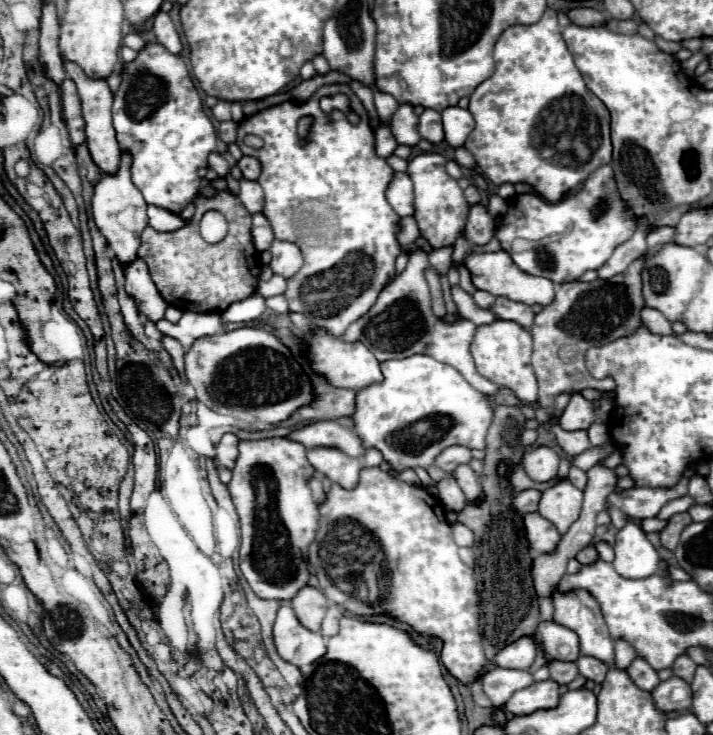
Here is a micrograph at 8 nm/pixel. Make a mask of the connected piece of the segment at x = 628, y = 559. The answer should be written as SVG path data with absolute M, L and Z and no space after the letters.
M628 522L616 534L614 568L624 578L646 578L658 572L658 552L648 542L644 530Z

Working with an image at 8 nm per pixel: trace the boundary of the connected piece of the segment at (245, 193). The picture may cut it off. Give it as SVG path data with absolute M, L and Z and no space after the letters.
M240 180L240 200L250 214L262 212L264 208L264 192L256 180Z

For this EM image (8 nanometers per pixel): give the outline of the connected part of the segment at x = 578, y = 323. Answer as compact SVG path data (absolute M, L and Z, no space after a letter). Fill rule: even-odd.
M644 258L632 262L622 274L616 274L608 280L592 280L592 282L566 282L558 284L558 294L554 306L546 306L542 312L536 314L532 336L534 336L534 352L532 352L532 366L538 374L540 396L538 404L542 408L550 408L554 398L562 392L574 392L584 388L596 390L614 390L614 380L604 378L596 380L584 366L584 352L590 346L602 346L616 338L632 334L640 324L640 310L644 308L642 298L642 282L640 282L640 268ZM562 346L576 346L578 354L574 360L566 362L558 356Z

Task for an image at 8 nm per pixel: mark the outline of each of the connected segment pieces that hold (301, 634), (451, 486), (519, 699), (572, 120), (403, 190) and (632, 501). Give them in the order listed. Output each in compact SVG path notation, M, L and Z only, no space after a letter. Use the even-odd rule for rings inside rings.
M282 604L282 608L278 610L274 622L274 642L278 654L294 666L316 662L328 650L326 638L320 632L304 628L290 604Z
M446 476L438 482L438 490L440 490L440 500L446 506L446 510L458 512L462 510L462 506L466 506L466 496L462 492L462 488L456 484L454 476Z
M544 680L534 682L526 690L514 692L504 708L514 716L526 716L536 710L556 708L558 702L560 702L560 684L554 680Z
M548 8L540 22L530 26L510 26L502 32L494 48L496 72L470 96L468 110L476 120L476 128L468 136L464 148L476 158L478 170L496 186L510 182L528 182L538 194L550 202L558 202L584 182L592 170L612 160L610 140L610 112L604 102L594 96L574 64L570 50L560 34L558 12Z
M406 172L394 174L386 190L386 198L398 214L414 214L414 186Z
M678 482L676 486L670 488L630 488L630 490L622 490L620 492L612 492L608 496L608 504L620 508L626 516L630 518L654 518L658 516L658 512L676 498L682 498L684 494L684 482ZM622 500L622 506L620 506Z

